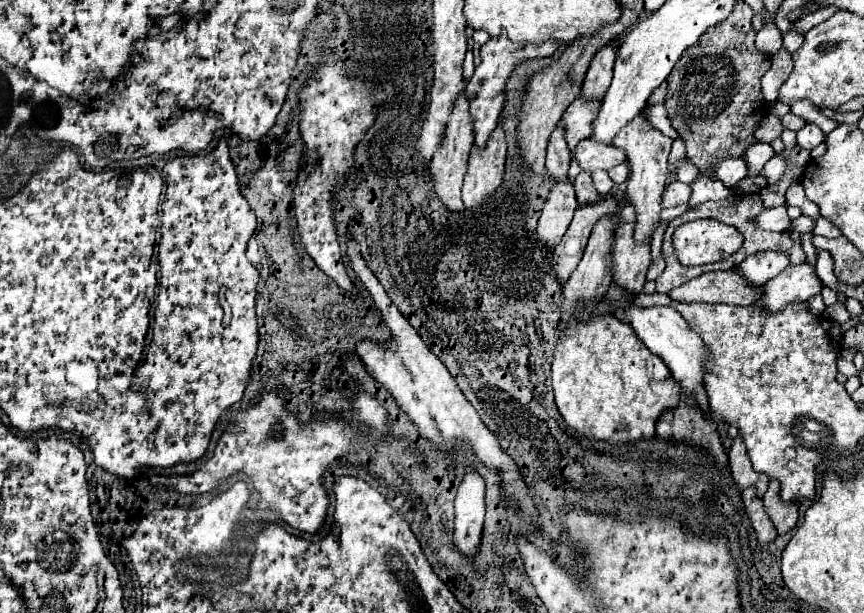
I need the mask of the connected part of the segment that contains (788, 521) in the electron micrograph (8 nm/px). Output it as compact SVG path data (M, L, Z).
M772 479L770 485L768 485L768 491L766 495L762 497L764 501L764 507L766 507L766 513L770 515L776 531L782 535L786 531L790 531L796 521L798 521L798 501L782 501L780 499L780 481L778 479Z

